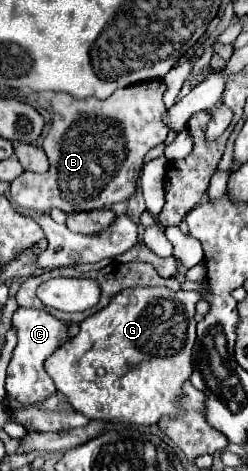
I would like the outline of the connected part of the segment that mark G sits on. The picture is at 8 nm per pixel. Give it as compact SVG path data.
M205 282L203 288L199 290L191 290L191 292L183 292L183 290L167 290L167 288L135 288L135 290L123 290L121 294L117 294L115 298L111 298L111 302L107 304L107 308L99 310L95 316L85 318L79 326L79 334L75 338L71 338L71 342L67 342L65 346L61 346L47 362L45 362L45 370L47 374L53 378L57 390L67 398L67 402L81 412L83 416L87 416L89 420L103 420L103 422L111 422L111 424L131 424L131 426L153 426L159 422L159 418L169 416L175 418L181 412L179 400L183 396L183 384L191 378L193 374L193 366L191 366L191 348L195 344L195 304L203 298L203 290L207 292L209 286Z

